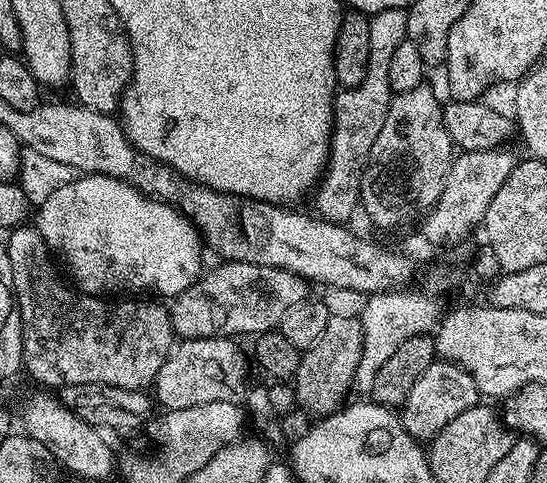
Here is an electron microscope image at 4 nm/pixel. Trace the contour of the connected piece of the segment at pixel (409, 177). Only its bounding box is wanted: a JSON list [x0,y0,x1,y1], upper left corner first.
[360,85,456,227]

